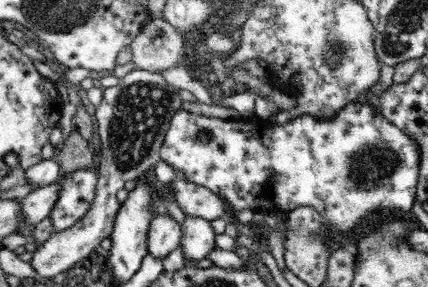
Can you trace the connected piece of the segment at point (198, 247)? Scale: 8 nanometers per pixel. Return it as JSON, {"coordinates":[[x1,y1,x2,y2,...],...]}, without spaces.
{"coordinates":[[186,216,181,225,181,247,186,268,197,268,196,265,201,260,206,260,207,256,217,247,216,234,210,227,210,222,204,218,196,216]]}

